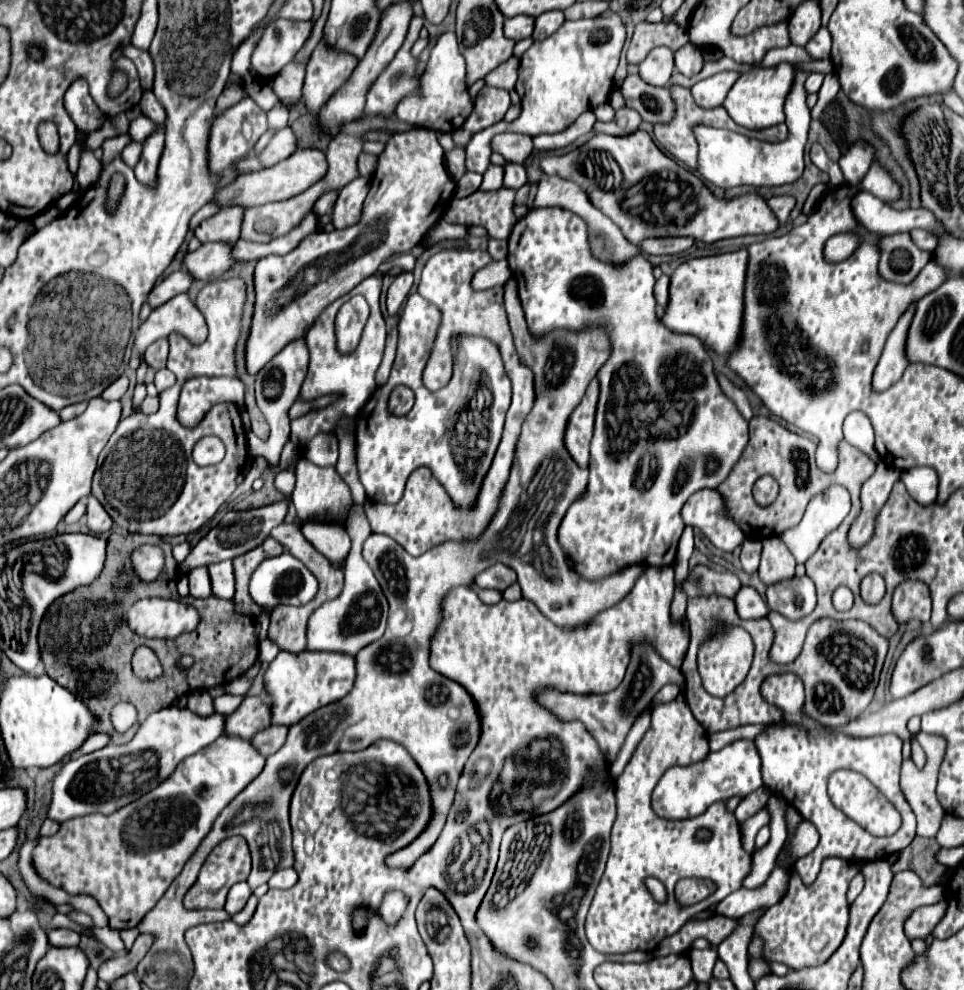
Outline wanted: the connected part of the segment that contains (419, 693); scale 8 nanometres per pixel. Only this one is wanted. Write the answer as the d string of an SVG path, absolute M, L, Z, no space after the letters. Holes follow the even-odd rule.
M513 278L505 284L505 308L515 340L515 350L521 362L533 372L535 402L525 416L525 424L521 426L521 436L517 440L513 456L513 468L491 522L477 538L447 540L419 558L407 554L403 546L399 546L385 534L371 534L365 540L363 558L375 572L375 578L379 580L387 596L387 602L391 606L389 616L407 616L407 620L411 622L411 632L395 638L391 624L381 640L357 652L357 680L353 690L345 698L327 704L319 708L319 712L313 712L301 722L289 726L289 736L281 750L267 758L263 772L219 814L213 830L185 864L183 872L173 880L173 884L153 906L153 910L141 920L141 932L149 932L155 936L149 954L177 950L185 958L185 962L191 962L191 952L185 946L183 938L185 930L201 922L223 922L231 918L225 910L187 910L183 906L187 888L193 886L209 852L225 836L239 834L249 842L253 870L247 882L251 890L265 884L275 870L293 866L289 800L301 772L309 762L323 754L333 754L339 750L365 750L367 746L383 738L405 746L429 780L435 816L427 830L409 848L391 854L387 858L387 864L409 866L437 840L445 822L445 812L453 802L457 776L461 776L463 764L481 738L481 716L475 700L461 684L445 678L429 666L429 644L433 638L433 630L437 630L441 622L441 600L445 598L445 592L451 592L457 586L471 586L475 582L475 576L495 562L517 562L517 576L521 580L523 598L531 600L555 624L565 628L579 628L591 622L599 612L615 606L621 598L625 598L635 586L637 578L645 572L645 568L639 564L633 568L625 568L619 574L609 576L607 580L601 580L597 584L587 582L567 568L557 542L557 528L565 510L573 500L581 496L587 484L587 470L577 466L569 456L563 436L567 420L585 396L589 382L609 358L609 340L605 332L593 326L579 334L559 330L549 334L541 342L533 342L527 332L523 308L517 296L517 284ZM553 580L567 582L567 588L561 588L555 598Z

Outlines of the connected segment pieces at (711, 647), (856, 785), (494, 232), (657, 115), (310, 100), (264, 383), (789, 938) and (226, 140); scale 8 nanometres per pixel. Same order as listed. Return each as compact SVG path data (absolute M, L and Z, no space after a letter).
M731 628L725 636L717 636L701 646L698 652L698 671L705 690L712 696L723 698L731 694L737 684L745 680L745 668L753 660L753 640L743 628Z
M853 770L833 772L829 778L829 798L841 812L845 812L851 820L855 820L861 828L865 828L873 836L891 836L901 826L901 816L893 808L893 804L889 804L889 800L885 800L885 796L881 796L881 792L877 792L877 788L869 784L869 778L861 776L859 772Z
M499 188L493 192L477 190L475 194L467 196L467 198L451 198L445 206L443 220L447 220L449 224L461 224L461 226L481 224L487 228L491 238L508 239L509 232L513 230L513 224L517 222L513 208L515 208L515 192L513 190L509 190L509 188Z
M627 76L619 88L625 104L641 114L645 122L667 122L673 118L673 102L669 88L655 88L645 84L639 76Z
M323 42L315 48L307 62L305 82L303 82L303 102L309 114L321 112L321 106L325 106L325 100L345 84L345 80L353 74L353 68L357 66L357 60L349 54L329 52Z
M295 340L291 344L287 344L269 364L265 364L265 368L261 368L261 372L257 374L255 380L255 396L257 396L257 406L261 410L261 414L265 416L269 426L289 426L289 408L291 404L299 398L301 392L301 384L305 380L307 374L307 364L309 364L309 352L303 340Z
M825 858L821 872L811 886L803 886L793 864L783 862L781 868L789 872L789 888L783 900L771 906L753 926L753 936L763 940L763 960L781 962L789 970L819 966L841 946L849 920L849 902L845 898L849 882L859 868L841 858Z
M245 96L239 104L235 104L229 110L225 110L211 124L211 136L209 136L209 144L207 144L207 156L209 156L209 164L207 166L209 166L209 172L211 174L221 174L229 166L233 166L237 160L247 156L265 130L267 130L267 116L257 106L257 102L253 102L253 98Z

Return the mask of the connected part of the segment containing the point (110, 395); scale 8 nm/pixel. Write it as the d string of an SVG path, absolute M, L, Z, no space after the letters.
M121 374L113 384L109 384L105 390L103 390L103 398L107 400L119 400L125 392L127 392L127 386L129 386L129 378L125 374Z

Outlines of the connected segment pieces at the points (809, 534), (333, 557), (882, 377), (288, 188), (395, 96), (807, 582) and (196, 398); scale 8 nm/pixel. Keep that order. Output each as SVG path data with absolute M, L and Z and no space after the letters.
M839 485L827 488L821 494L813 497L809 502L805 514L797 526L785 530L779 534L779 538L785 542L789 552L797 558L799 564L803 564L821 544L821 540L841 524L841 520L849 514L851 509L851 499L848 491Z
M305 522L303 524L303 536L323 554L327 556L335 566L341 566L351 550L351 538L339 524L317 524L317 522Z
M917 300L913 304L909 304L909 308L899 318L897 326L893 328L893 332L887 338L885 350L873 372L873 388L879 392L893 386L903 376L905 368L909 366L909 358L905 352L905 340L907 340L907 332L909 332L909 324L911 324L915 306L917 306Z
M299 148L293 156L289 156L287 160L283 160L283 162L271 166L271 168L241 174L237 180L233 180L225 188L221 188L221 192L217 192L217 196L215 196L215 200L221 206L243 204L243 206L249 208L249 206L261 206L261 204L293 198L293 196L305 192L307 188L311 188L315 182L319 182L327 174L327 168L329 168L329 164L327 164L327 156L325 156L323 150L319 150L319 148Z
M413 16L405 44L401 44L401 52L397 52L397 56L389 62L389 68L385 68L385 72L377 76L377 84L369 88L369 104L365 104L365 112L357 120L363 120L365 116L369 116L369 112L381 112L381 116L389 116L389 112L395 112L401 96L417 92L417 80L421 80L421 76L417 76L419 58L411 54L411 48L419 38L421 26L423 18Z
M795 576L767 586L767 604L771 610L797 620L815 608L815 584L809 576Z
M193 378L183 384L179 406L177 406L177 420L183 428L195 428L209 408L221 402L233 402L243 406L245 386L237 378Z

